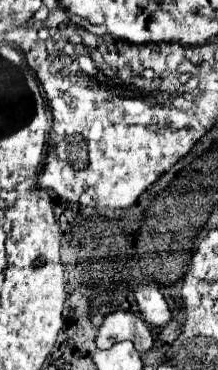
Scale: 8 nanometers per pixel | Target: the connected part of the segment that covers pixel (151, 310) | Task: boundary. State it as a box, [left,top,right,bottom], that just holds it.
[135,286,171,328]

